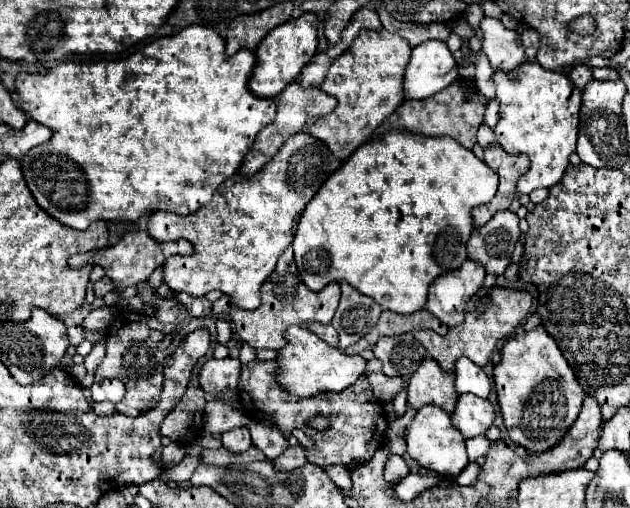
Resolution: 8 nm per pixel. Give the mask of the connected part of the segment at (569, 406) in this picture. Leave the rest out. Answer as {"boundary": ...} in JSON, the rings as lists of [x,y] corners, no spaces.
{"boundary":[[[543,325],[533,331],[519,331],[507,339],[501,349],[501,361],[493,367],[493,379],[501,417],[511,441],[533,453],[549,451],[565,437],[585,397],[573,369]]]}

